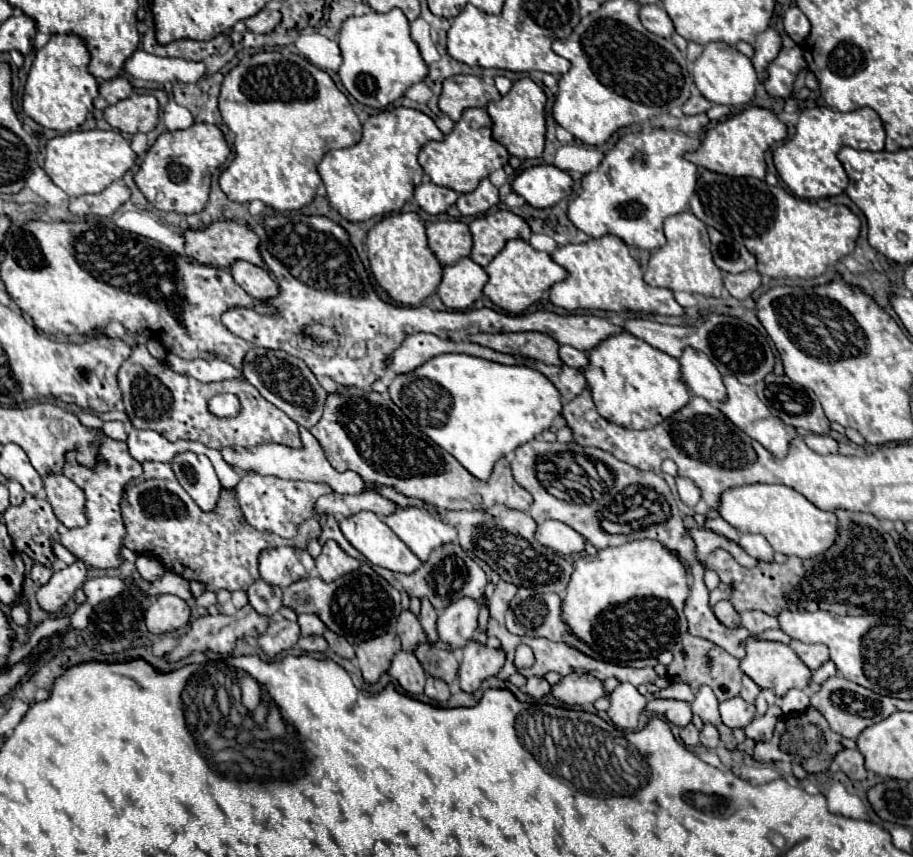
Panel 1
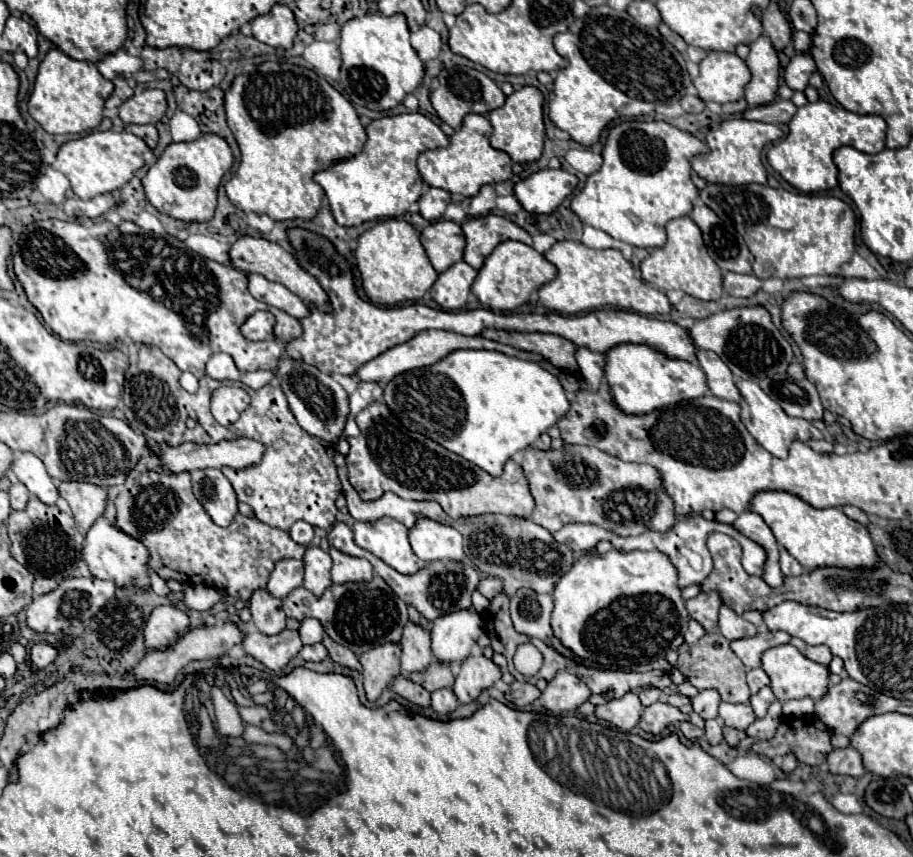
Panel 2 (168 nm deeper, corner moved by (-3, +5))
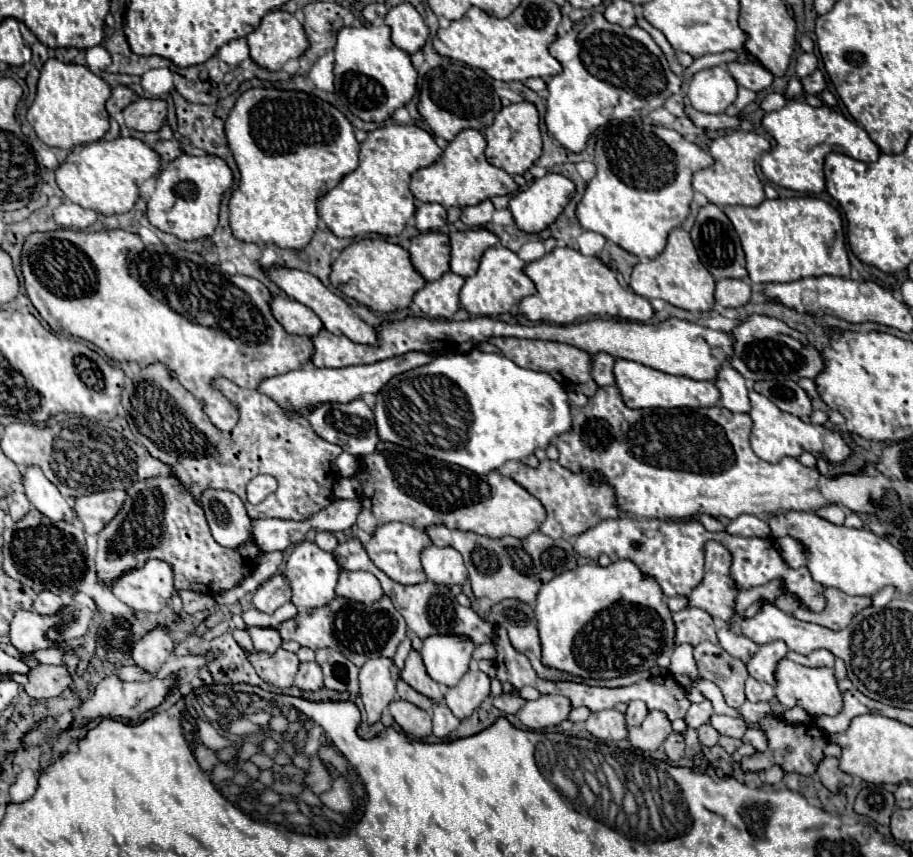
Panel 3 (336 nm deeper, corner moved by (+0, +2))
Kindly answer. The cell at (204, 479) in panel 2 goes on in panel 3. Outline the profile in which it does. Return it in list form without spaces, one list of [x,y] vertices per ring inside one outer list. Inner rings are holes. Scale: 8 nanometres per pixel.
[[[205,490],[201,494],[201,508],[209,522],[213,538],[221,546],[237,548],[253,538],[251,518],[245,512],[243,502],[229,490]]]

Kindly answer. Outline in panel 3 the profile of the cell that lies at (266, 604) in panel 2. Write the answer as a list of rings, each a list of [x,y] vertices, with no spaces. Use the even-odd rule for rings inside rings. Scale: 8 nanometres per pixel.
[[[249,626],[249,634],[253,638],[253,646],[257,650],[273,654],[281,646],[281,636],[277,628],[261,628],[261,626]]]

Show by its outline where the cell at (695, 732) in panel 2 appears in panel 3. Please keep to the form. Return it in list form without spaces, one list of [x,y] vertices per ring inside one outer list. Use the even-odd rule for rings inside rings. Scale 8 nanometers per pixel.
[[[671,732],[671,734],[667,736],[667,740],[663,742],[663,746],[665,746],[667,756],[669,756],[671,760],[677,760],[677,758],[681,758],[683,752],[685,752],[685,738],[683,738],[683,734]]]

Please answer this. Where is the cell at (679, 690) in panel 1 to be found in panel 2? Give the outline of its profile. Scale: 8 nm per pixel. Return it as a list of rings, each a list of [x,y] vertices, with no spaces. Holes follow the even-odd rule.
[[[671,694],[668,699],[668,703],[678,707],[680,711],[689,714],[692,712],[692,706],[690,703],[690,698],[682,694]]]

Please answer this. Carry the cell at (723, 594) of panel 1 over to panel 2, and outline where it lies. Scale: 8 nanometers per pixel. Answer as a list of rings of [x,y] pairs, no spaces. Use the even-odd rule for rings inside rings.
[[[716,591],[712,593],[698,593],[694,599],[686,601],[686,609],[688,615],[698,621],[706,633],[714,633],[716,631],[716,617],[718,617],[718,609],[720,609],[720,597]]]

